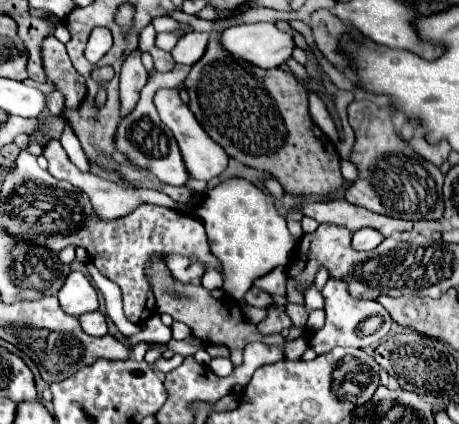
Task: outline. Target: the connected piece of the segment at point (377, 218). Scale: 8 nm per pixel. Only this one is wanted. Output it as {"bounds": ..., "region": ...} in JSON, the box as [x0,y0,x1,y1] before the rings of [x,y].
{"bounds":[299,198,443,236],"region":[[[345,198],[341,200],[331,200],[331,202],[307,202],[301,204],[299,208],[303,216],[315,218],[319,224],[329,222],[329,224],[339,224],[349,228],[351,232],[357,232],[359,228],[375,228],[383,236],[391,236],[391,232],[417,232],[425,234],[427,230],[443,230],[441,222],[407,222],[407,220],[395,220],[389,216],[381,216],[375,212],[369,212],[367,208],[349,204]]]}

